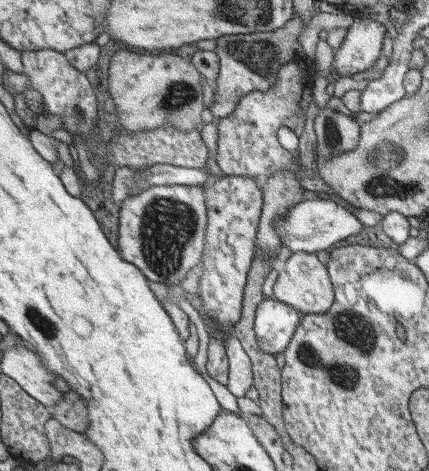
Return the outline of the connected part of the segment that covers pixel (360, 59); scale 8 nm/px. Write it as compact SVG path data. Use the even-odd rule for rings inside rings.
M356 17L346 28L341 45L333 51L332 67L339 77L351 76L373 67L378 58L383 36L387 31L385 24L366 17Z

